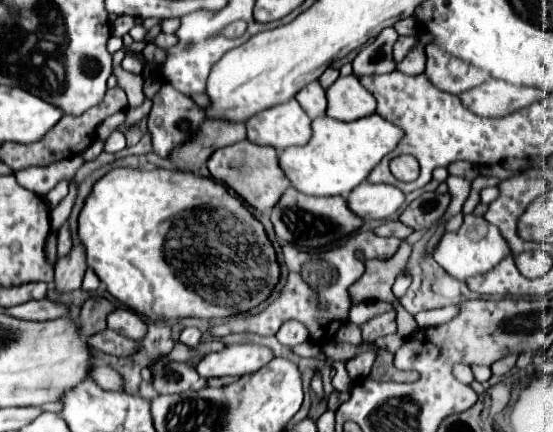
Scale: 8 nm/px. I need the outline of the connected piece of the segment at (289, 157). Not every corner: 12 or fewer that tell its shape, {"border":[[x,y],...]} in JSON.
{"border":[[380,115],[312,121],[280,151],[292,185],[342,195],[366,181],[404,131]]}

